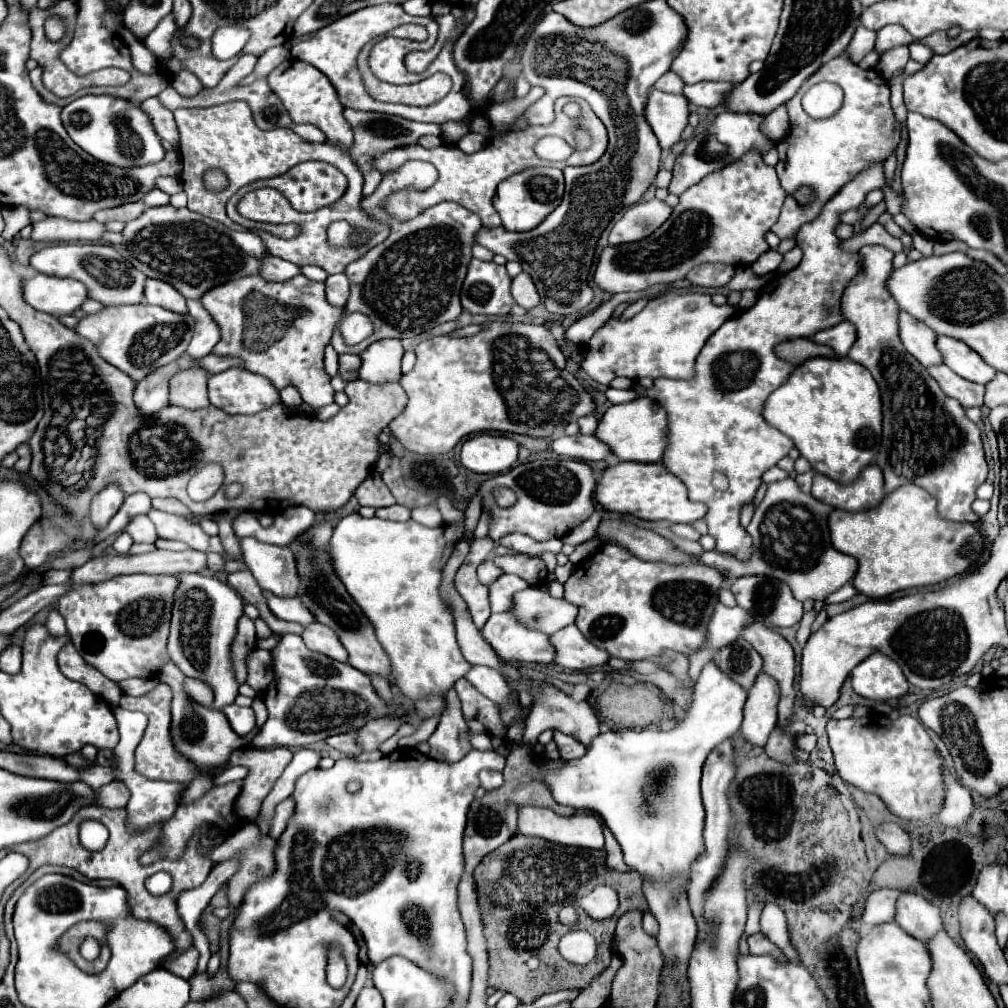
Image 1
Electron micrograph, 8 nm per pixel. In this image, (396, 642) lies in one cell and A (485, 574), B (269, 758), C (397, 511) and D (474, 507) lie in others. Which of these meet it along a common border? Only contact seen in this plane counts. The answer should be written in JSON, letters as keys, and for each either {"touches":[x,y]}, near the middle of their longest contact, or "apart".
{"A":"apart","B":"apart","C":{"touches":[390,519]},"D":{"touches":[465,531]}}

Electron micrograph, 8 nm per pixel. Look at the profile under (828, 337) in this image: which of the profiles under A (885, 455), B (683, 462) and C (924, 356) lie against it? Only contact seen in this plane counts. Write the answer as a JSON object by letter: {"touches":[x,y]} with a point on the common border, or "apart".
{"A":{"touches":[855,335]},"B":{"touches":[825,328]},"C":"apart"}

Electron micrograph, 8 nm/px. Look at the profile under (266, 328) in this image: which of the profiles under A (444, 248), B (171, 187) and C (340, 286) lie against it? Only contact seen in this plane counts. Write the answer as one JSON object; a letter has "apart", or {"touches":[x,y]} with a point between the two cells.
{"A":{"touches":[366,337]},"B":"apart","C":{"touches":[328,301]}}

